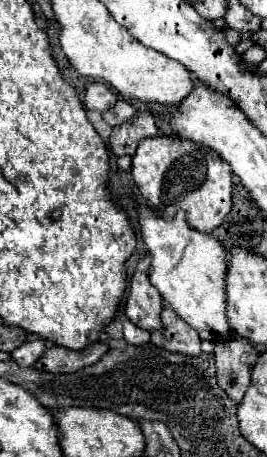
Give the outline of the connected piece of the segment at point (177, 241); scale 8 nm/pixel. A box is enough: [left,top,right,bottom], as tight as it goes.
[138,208,238,342]

